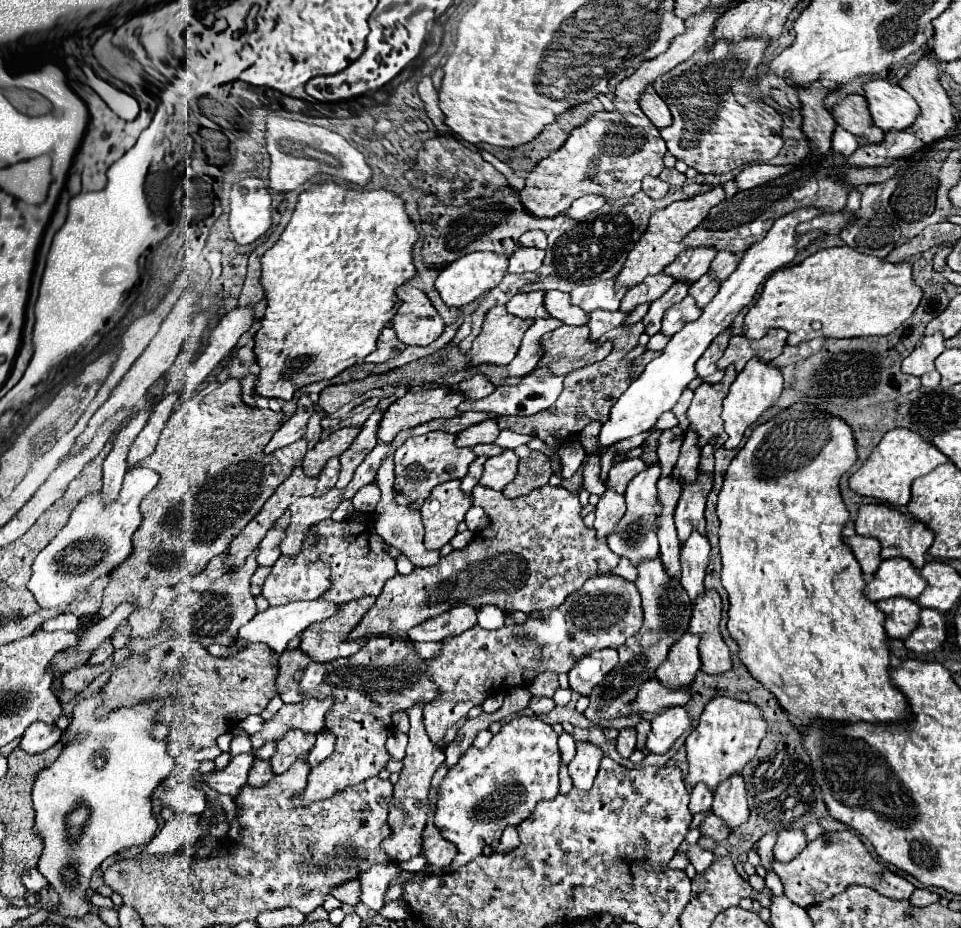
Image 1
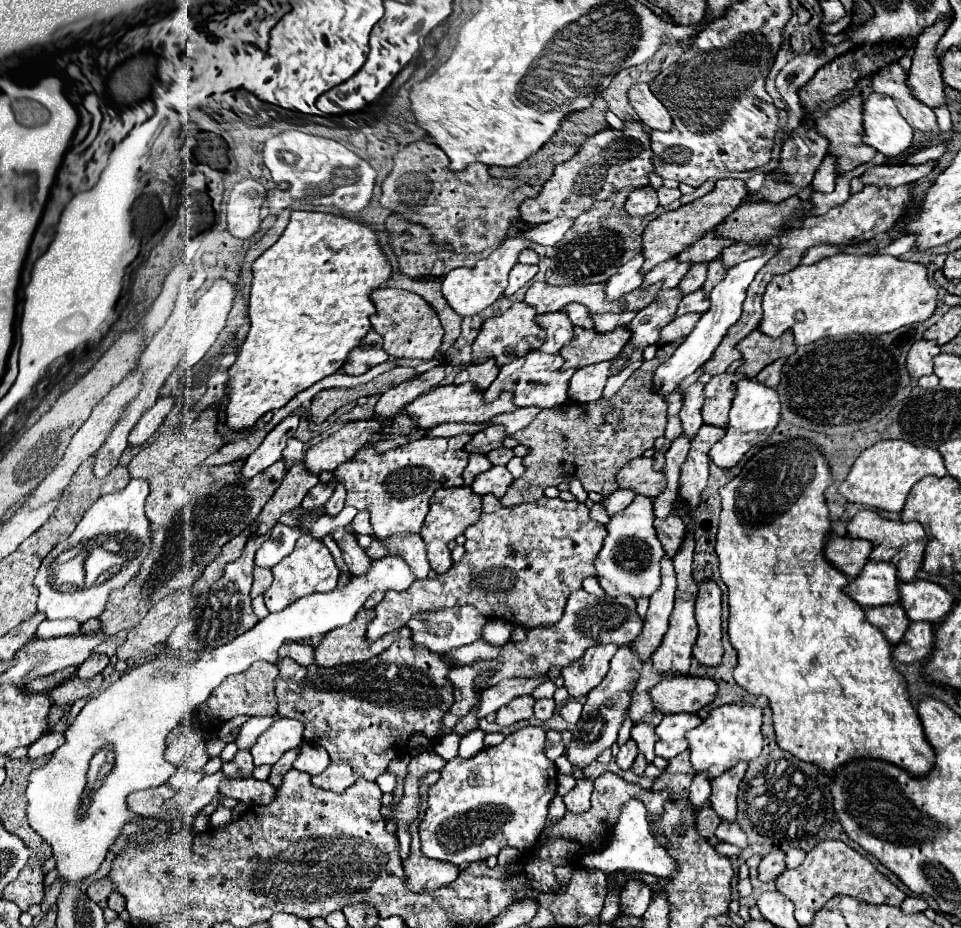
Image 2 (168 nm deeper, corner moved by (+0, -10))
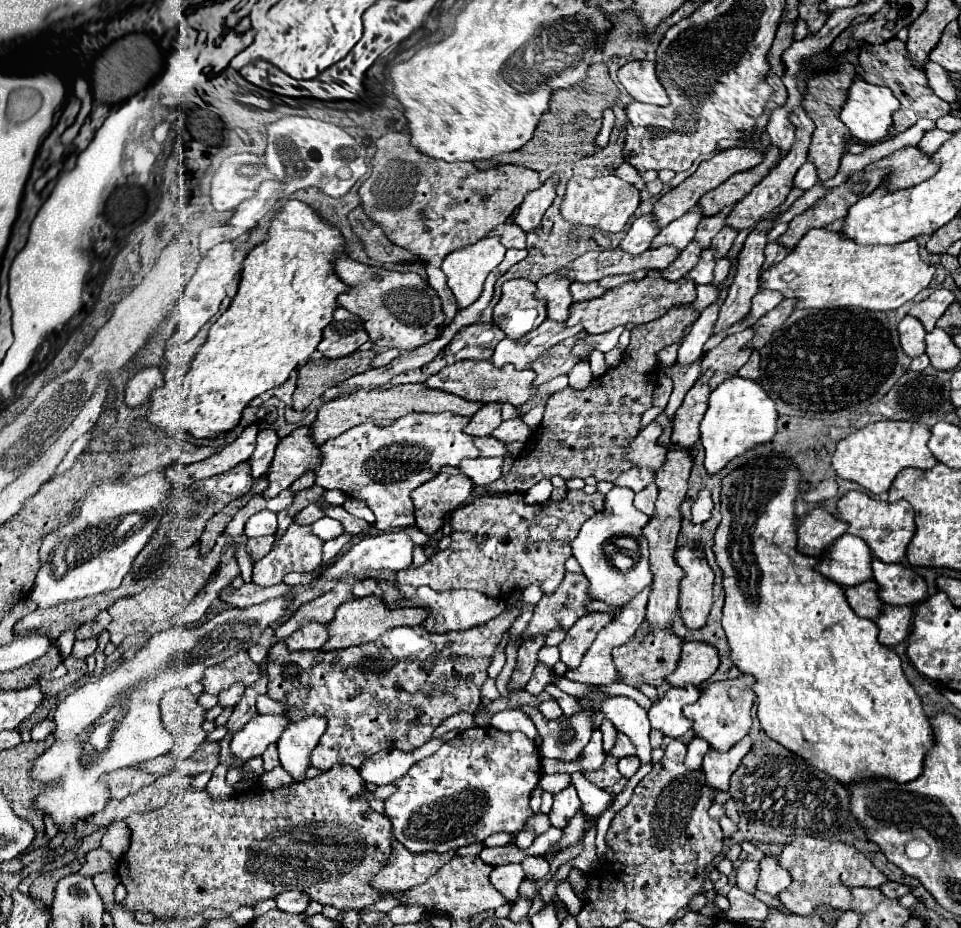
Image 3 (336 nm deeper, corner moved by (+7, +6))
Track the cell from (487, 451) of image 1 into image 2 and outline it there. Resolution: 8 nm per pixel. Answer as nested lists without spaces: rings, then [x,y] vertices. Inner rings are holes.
[[[496,448],[496,450],[488,452],[486,456],[488,456],[488,460],[490,460],[492,464],[506,466],[506,464],[508,464],[508,460],[514,456],[514,452],[512,452],[512,450],[508,450],[508,448]]]

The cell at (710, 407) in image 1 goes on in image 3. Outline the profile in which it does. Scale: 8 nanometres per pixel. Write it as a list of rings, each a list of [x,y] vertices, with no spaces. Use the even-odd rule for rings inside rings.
[[[747,328],[739,334],[731,334],[727,336],[717,348],[709,350],[701,362],[701,370],[703,372],[713,372],[709,384],[711,388],[719,386],[723,380],[727,380],[729,376],[733,376],[741,364],[745,364],[751,356],[751,348],[747,348],[745,344],[753,338],[753,330]]]

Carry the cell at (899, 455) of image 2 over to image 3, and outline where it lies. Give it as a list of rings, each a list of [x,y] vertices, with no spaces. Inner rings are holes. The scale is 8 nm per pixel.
[[[887,420],[887,422],[867,424],[865,428],[837,442],[837,450],[833,454],[833,470],[843,480],[857,482],[859,486],[863,486],[873,494],[883,494],[889,490],[899,470],[907,466],[913,466],[919,470],[931,470],[937,464],[935,456],[927,448],[929,436],[931,436],[929,428],[919,422]]]

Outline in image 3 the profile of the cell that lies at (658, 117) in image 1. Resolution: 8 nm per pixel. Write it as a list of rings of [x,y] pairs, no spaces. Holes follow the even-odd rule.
[[[649,60],[627,62],[625,66],[619,68],[617,76],[619,76],[619,82],[623,84],[623,88],[635,100],[657,104],[657,106],[669,104],[669,96],[657,78],[655,62],[649,62]]]

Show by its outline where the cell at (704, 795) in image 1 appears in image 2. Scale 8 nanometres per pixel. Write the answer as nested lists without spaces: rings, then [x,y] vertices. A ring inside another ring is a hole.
[[[696,774],[690,786],[690,802],[694,808],[704,808],[704,804],[710,800],[710,780],[706,774]]]

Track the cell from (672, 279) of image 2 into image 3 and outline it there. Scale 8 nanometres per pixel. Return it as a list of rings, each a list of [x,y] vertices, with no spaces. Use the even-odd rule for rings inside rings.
[[[695,206],[693,210],[689,210],[685,216],[673,220],[671,224],[667,224],[653,240],[651,248],[659,248],[663,244],[671,244],[679,250],[683,250],[693,238],[695,238],[695,230],[697,230],[697,224],[699,220],[703,218],[703,212],[699,206]]]

